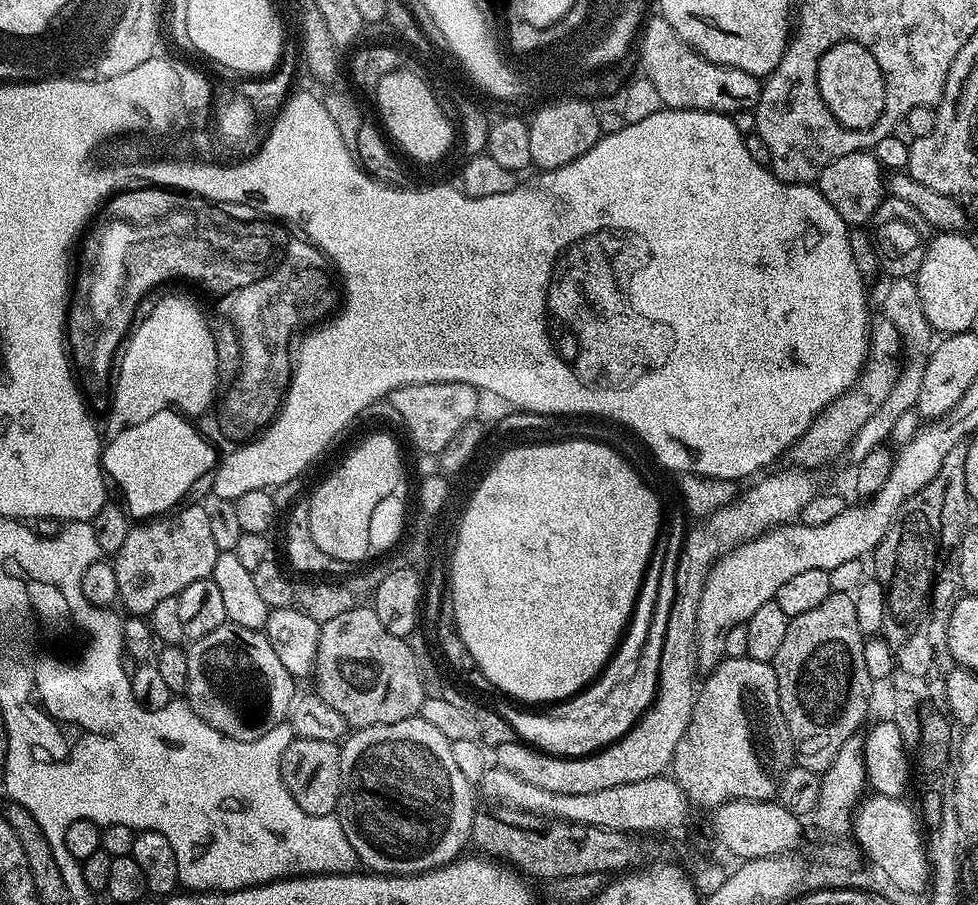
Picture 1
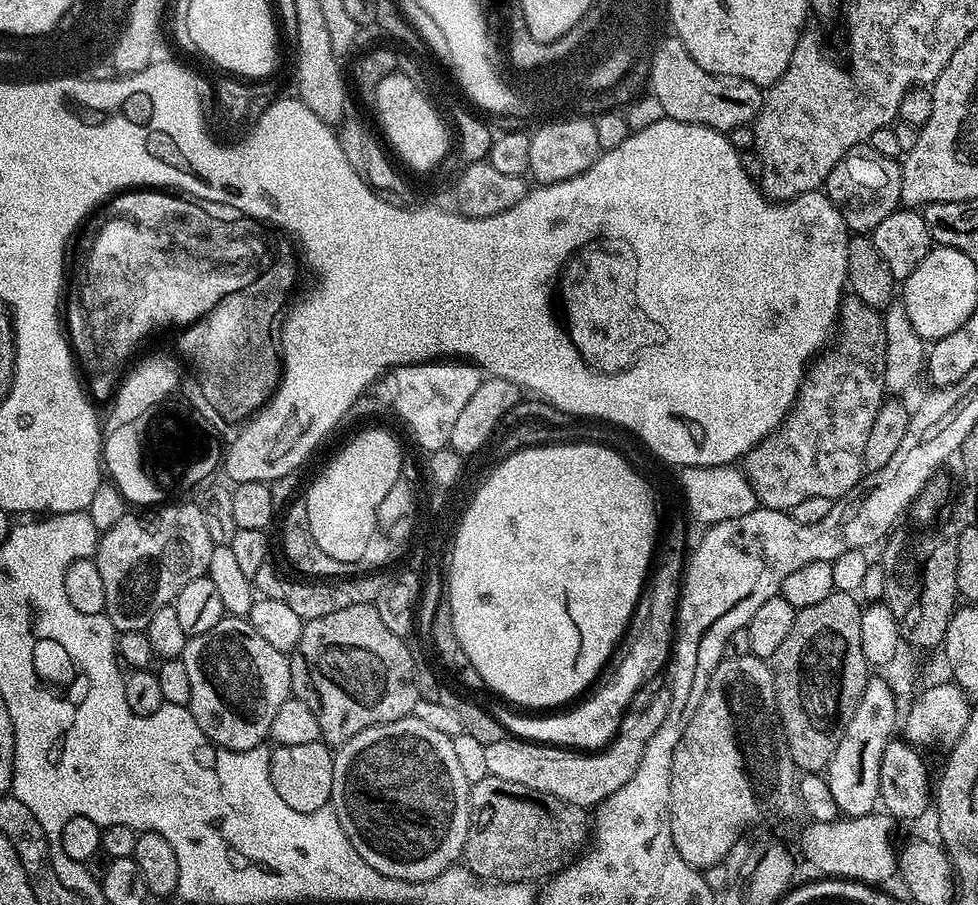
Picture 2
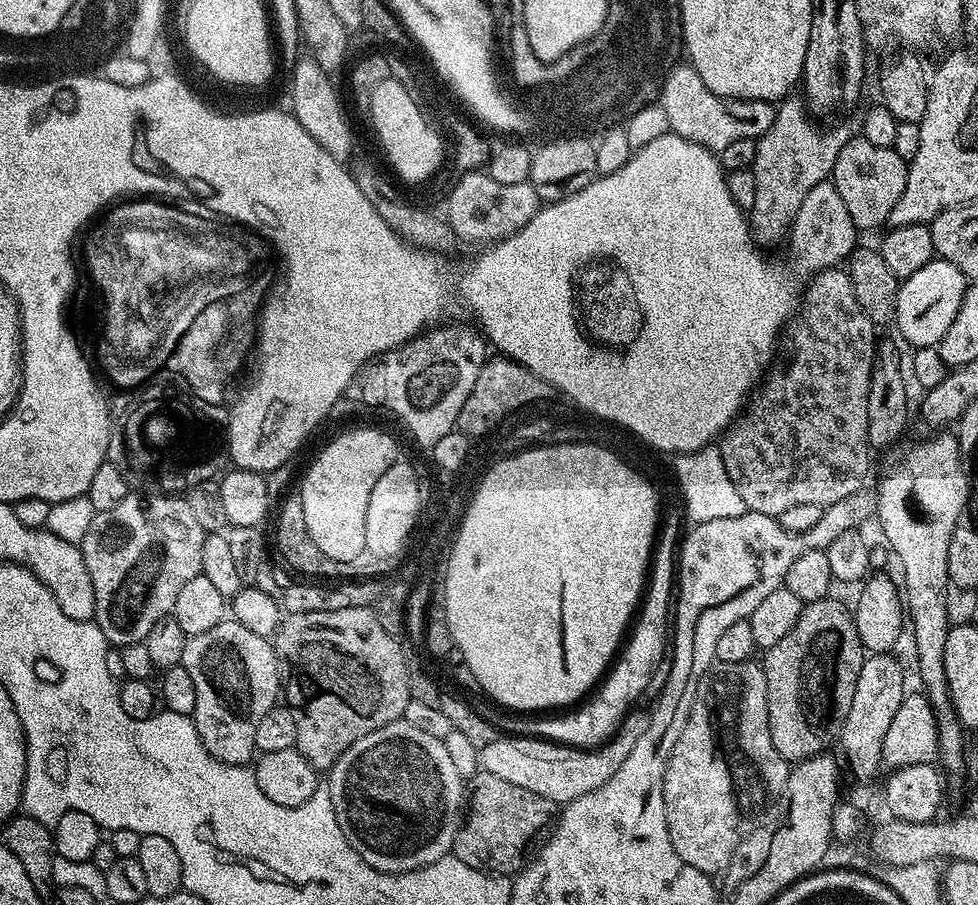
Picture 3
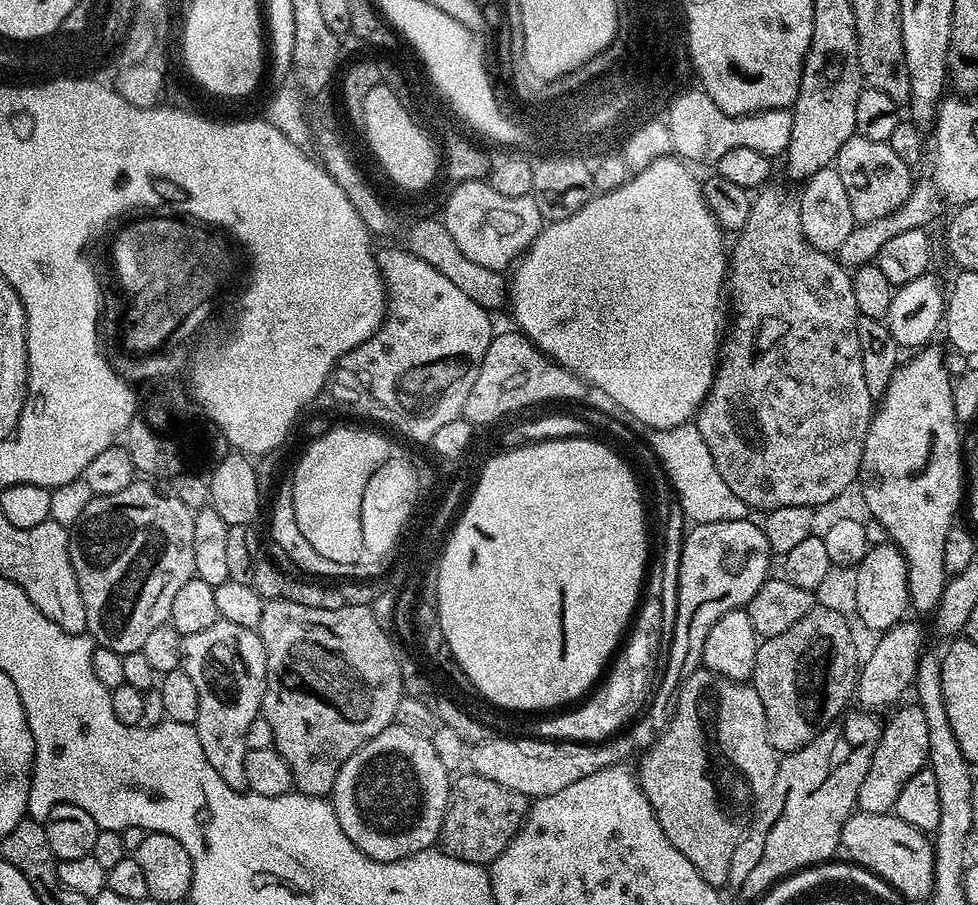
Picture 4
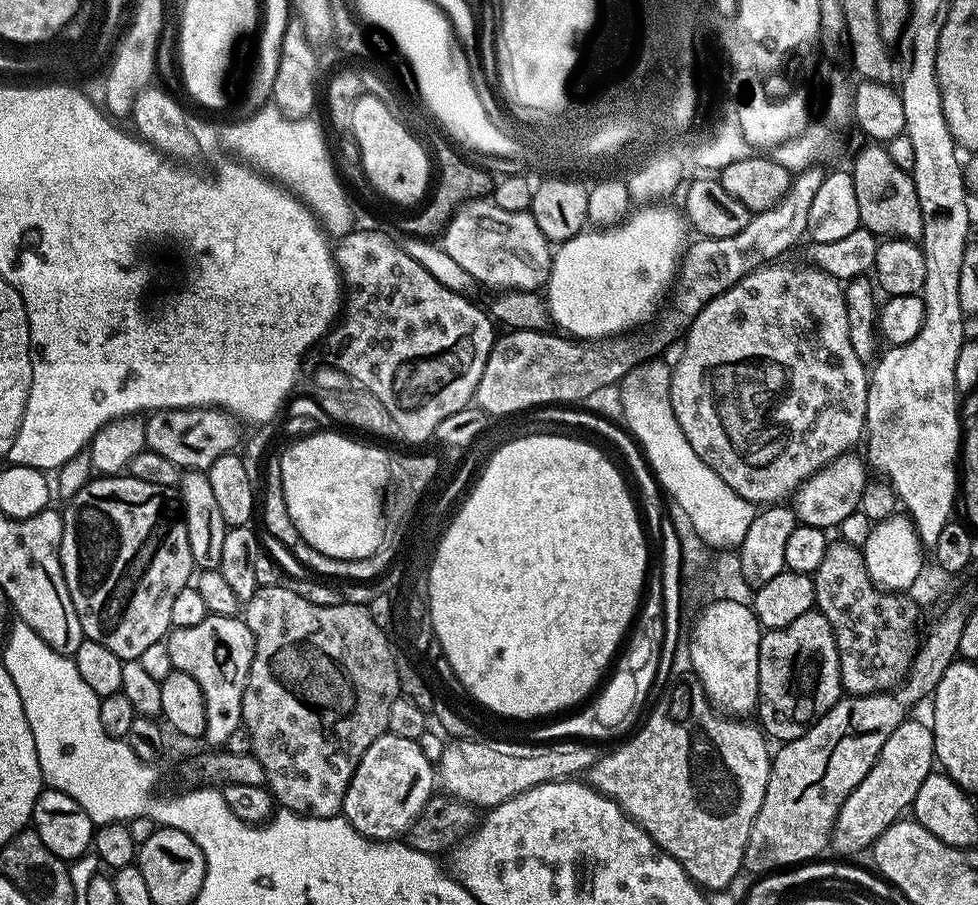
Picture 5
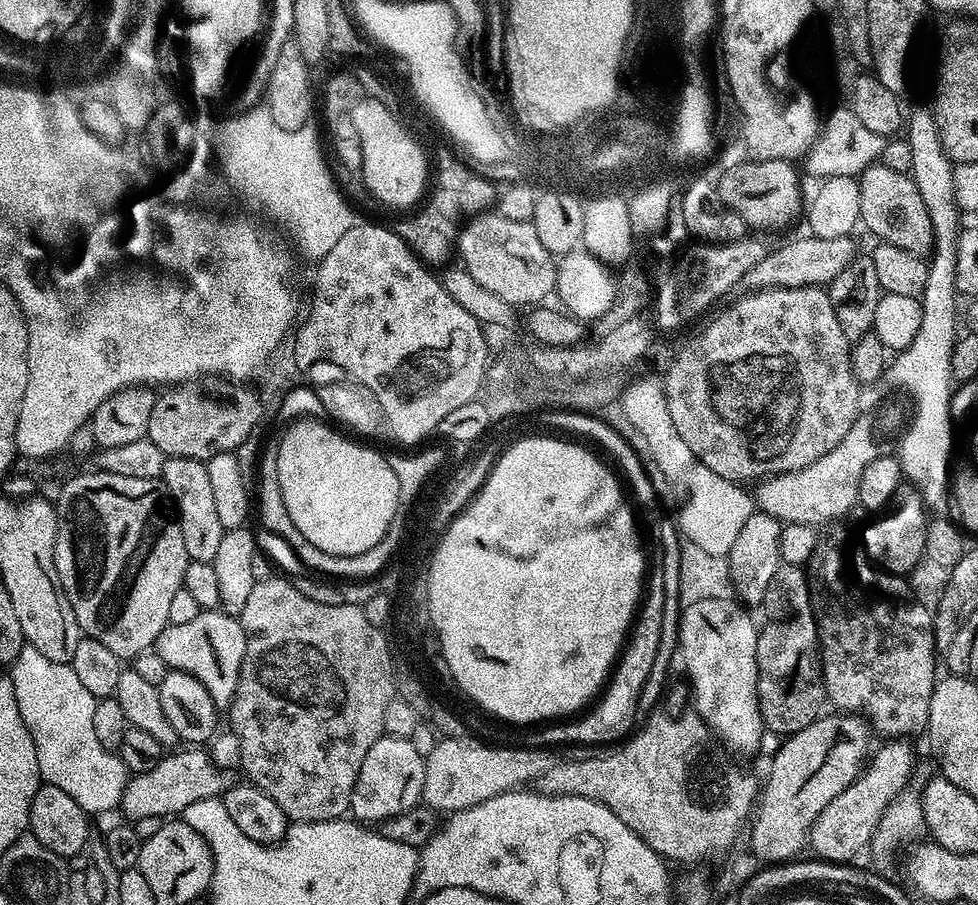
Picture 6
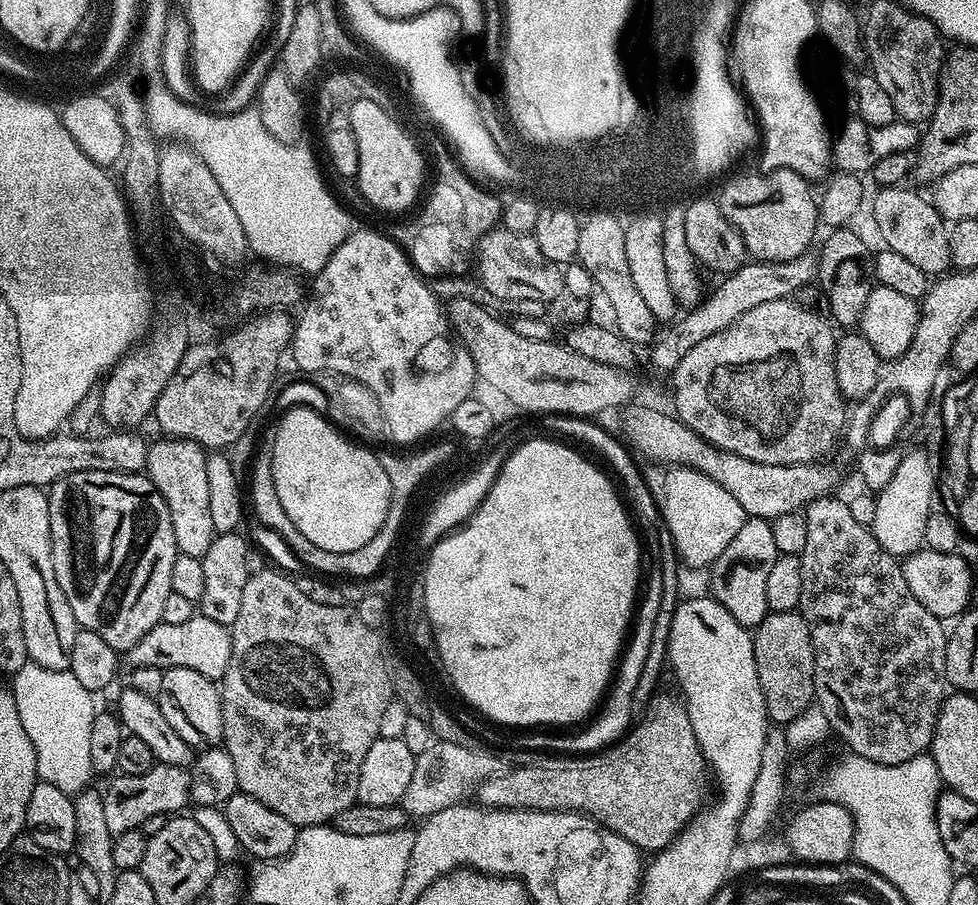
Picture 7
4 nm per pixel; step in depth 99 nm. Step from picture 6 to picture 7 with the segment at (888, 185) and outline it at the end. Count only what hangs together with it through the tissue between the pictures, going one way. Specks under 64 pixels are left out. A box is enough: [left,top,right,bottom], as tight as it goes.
[872,186,953,278]

